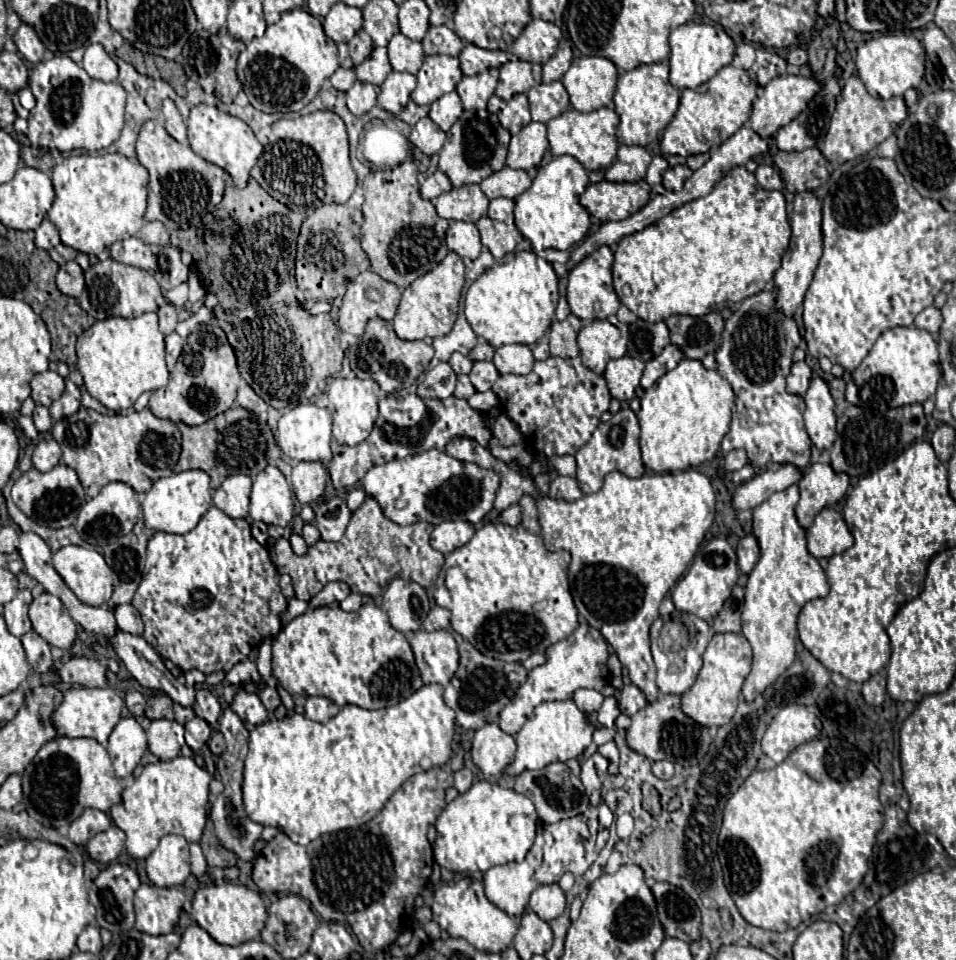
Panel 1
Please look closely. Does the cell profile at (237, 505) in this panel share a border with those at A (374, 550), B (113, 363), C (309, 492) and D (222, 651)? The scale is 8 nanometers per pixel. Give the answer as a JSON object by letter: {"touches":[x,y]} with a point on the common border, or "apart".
{"A":"apart","B":"apart","C":"apart","D":{"touches":[226,513]}}

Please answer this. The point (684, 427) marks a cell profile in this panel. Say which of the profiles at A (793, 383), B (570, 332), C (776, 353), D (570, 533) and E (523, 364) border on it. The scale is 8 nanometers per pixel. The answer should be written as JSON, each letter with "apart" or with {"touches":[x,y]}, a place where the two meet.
{"A":"apart","B":"apart","C":{"touches":[732,407]},"D":{"touches":[688,468]},"E":"apart"}

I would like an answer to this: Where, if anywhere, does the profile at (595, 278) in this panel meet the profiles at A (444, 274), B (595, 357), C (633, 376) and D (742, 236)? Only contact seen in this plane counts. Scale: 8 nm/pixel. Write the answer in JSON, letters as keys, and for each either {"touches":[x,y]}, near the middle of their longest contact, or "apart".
{"A":"apart","B":{"touches":[595,319]},"C":"apart","D":{"touches":[612,278]}}

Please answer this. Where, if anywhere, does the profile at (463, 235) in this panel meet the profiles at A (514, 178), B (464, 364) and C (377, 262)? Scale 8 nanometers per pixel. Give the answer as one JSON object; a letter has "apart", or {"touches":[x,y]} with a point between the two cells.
{"A":"apart","B":"apart","C":{"touches":[445,236]}}

